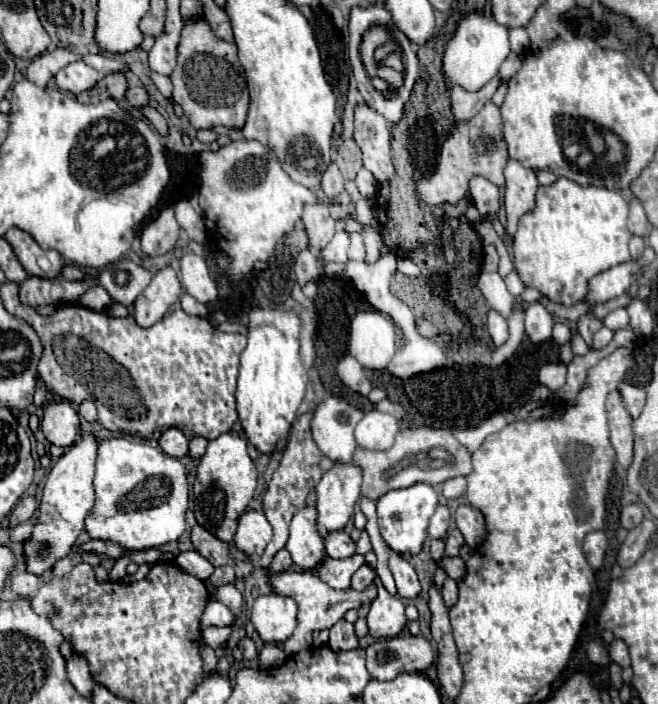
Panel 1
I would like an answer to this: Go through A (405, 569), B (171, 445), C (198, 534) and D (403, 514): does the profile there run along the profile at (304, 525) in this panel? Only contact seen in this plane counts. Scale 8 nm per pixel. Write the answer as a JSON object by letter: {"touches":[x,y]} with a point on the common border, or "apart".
{"A":"apart","B":"apart","C":"apart","D":"apart"}

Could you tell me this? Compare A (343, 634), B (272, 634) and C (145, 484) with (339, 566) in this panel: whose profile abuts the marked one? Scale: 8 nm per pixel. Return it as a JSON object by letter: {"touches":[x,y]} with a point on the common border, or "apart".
{"A":"apart","B":"apart","C":"apart"}

